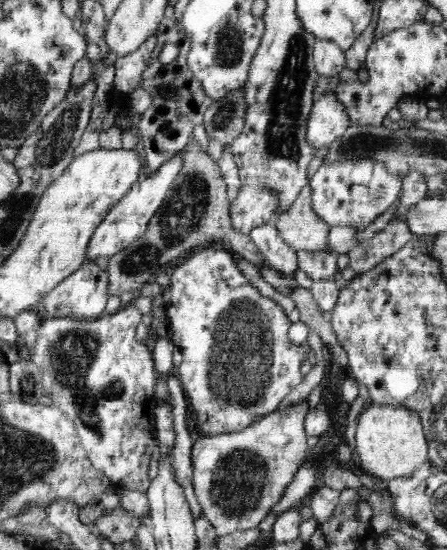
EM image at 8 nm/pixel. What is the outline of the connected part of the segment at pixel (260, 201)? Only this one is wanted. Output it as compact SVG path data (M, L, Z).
M241 184L228 209L232 230L248 235L254 227L273 218L276 196L267 188Z

